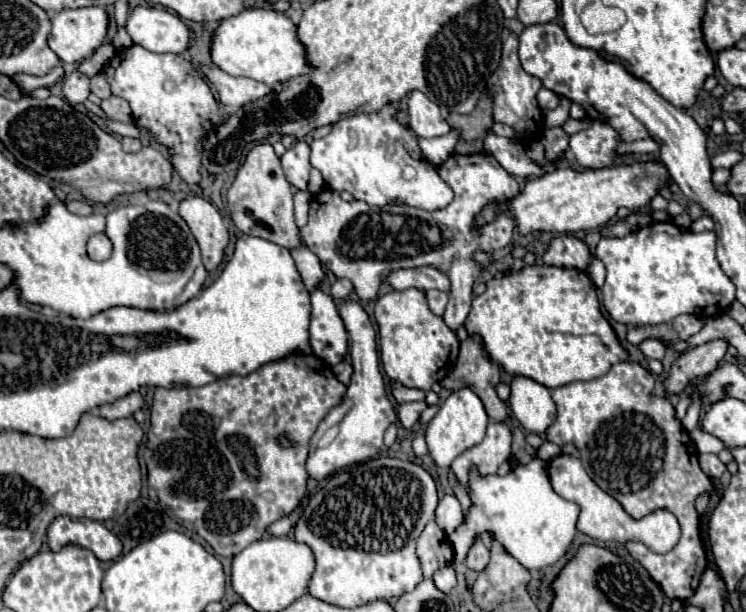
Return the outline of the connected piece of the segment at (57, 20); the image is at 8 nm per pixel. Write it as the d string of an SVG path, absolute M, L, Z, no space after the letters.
M104 7L64 9L52 17L52 33L48 45L62 59L62 63L74 65L92 55L104 43L106 33L108 33L108 13Z

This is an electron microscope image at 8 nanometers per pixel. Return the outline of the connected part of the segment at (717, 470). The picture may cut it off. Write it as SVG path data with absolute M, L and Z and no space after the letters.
M700 455L698 459L700 459L700 467L702 467L702 471L704 471L710 479L714 479L714 477L722 477L722 473L726 471L726 465L718 459L718 455Z

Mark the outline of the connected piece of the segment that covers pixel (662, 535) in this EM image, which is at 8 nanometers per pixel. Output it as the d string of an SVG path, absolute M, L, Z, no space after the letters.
M572 455L554 457L548 465L548 473L550 473L550 481L552 481L554 491L558 495L562 495L564 499L574 501L574 503L580 505L578 531L586 533L588 537L598 539L598 541L616 541L616 543L622 543L622 545L628 543L628 541L640 541L654 553L668 553L678 543L680 525L678 525L678 519L676 519L674 513L670 513L668 509L654 509L652 513L648 513L642 519L632 519L614 497L604 493L586 475L586 471L584 471L578 457L572 457Z

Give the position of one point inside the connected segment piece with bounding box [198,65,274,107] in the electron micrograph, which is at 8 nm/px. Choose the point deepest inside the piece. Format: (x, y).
(234, 91)

